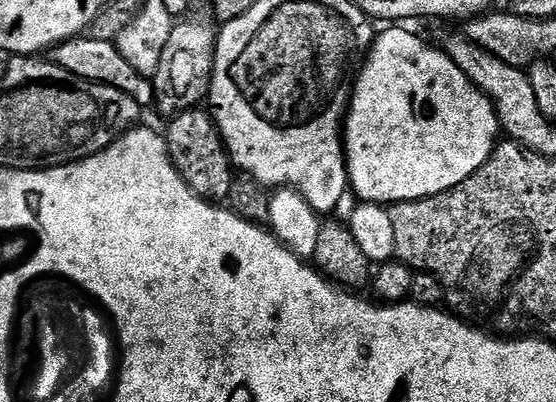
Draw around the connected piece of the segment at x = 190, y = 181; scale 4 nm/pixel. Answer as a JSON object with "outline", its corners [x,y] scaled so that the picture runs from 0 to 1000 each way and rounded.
{"outline":[[[351,266],[329,284],[309,291],[302,301],[304,321],[295,321],[293,328],[297,361],[304,366],[304,391],[315,413],[315,423],[329,440],[336,463],[353,488],[362,488],[378,502],[405,502],[410,500],[415,483],[415,453],[423,435],[423,420],[414,400],[412,376],[405,371],[405,358],[397,348],[390,306],[374,276],[362,276],[360,266]]]}

